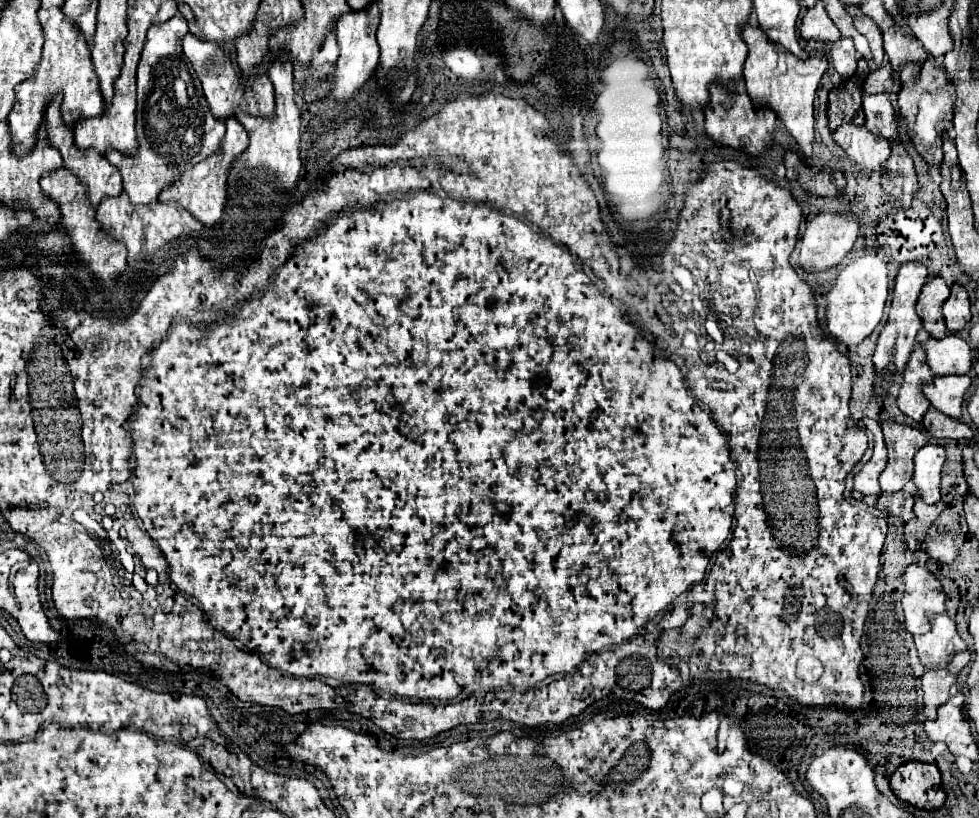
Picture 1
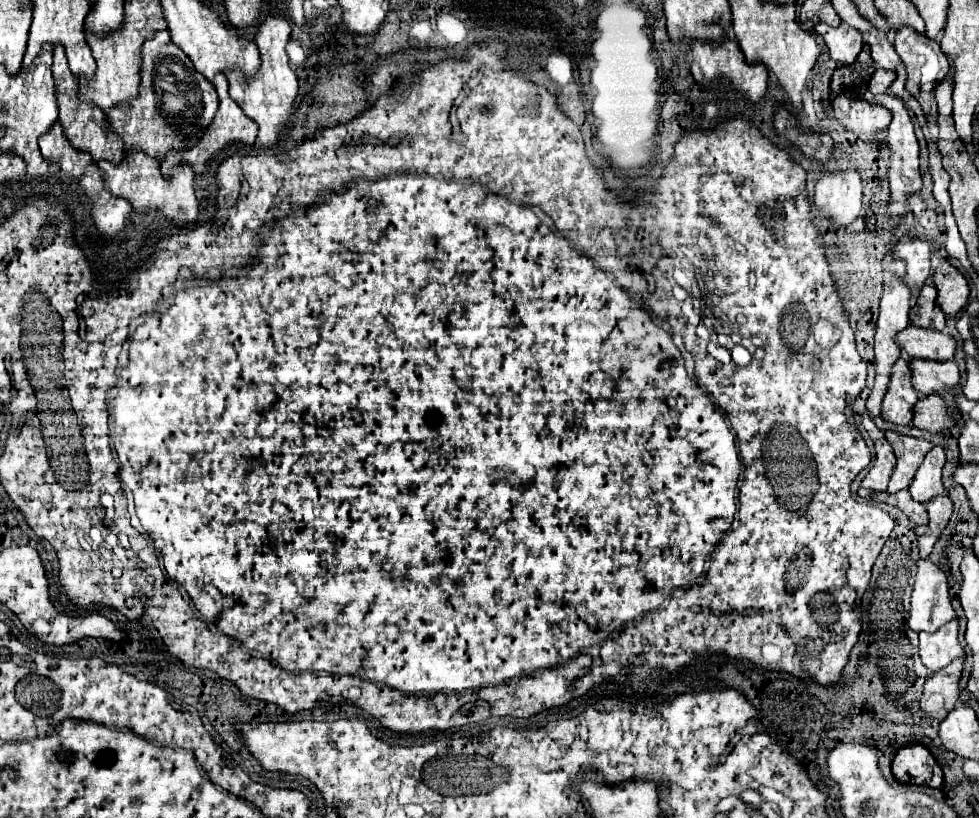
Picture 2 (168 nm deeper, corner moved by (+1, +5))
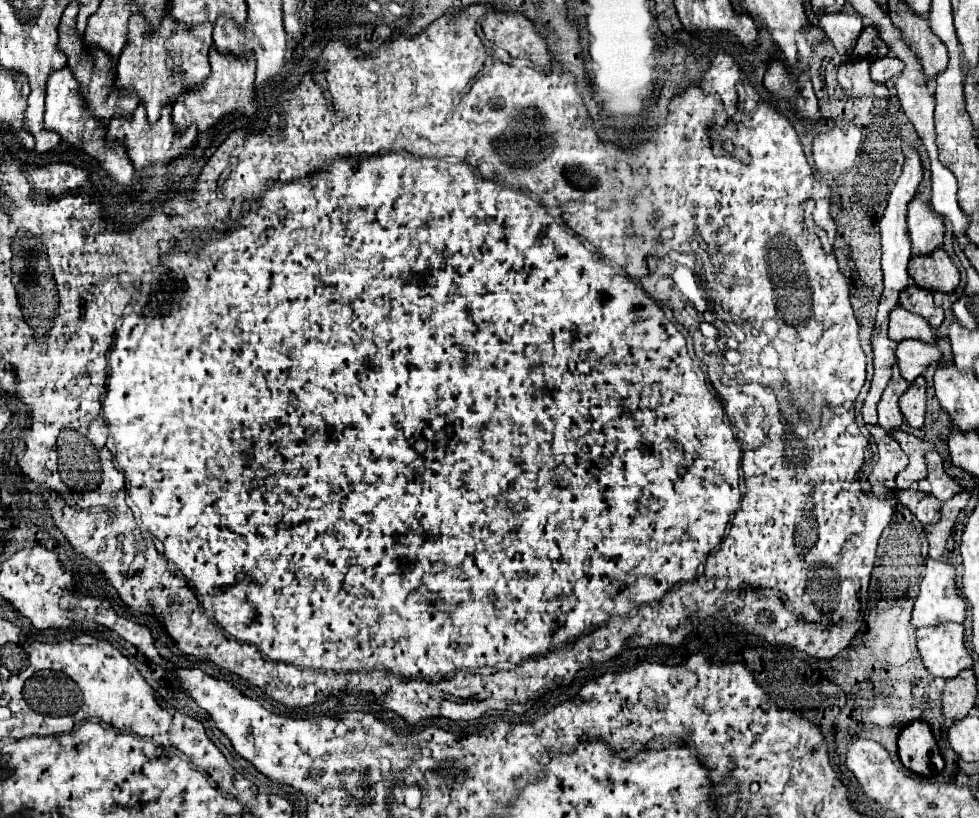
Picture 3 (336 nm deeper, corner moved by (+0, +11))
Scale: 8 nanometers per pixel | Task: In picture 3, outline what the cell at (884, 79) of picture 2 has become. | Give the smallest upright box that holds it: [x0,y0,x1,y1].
[871,56,903,82]

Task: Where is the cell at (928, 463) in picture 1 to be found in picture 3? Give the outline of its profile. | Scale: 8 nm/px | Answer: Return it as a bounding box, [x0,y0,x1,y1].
[919,452,963,502]

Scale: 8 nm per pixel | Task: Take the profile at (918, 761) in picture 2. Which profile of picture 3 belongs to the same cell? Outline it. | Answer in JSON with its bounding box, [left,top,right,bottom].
[899,720,945,776]

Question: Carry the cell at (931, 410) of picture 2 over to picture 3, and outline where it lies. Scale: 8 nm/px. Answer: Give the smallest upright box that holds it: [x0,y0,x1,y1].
[899,376,925,428]

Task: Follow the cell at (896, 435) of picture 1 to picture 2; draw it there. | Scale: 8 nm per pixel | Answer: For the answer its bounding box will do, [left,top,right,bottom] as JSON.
[886,430,932,492]

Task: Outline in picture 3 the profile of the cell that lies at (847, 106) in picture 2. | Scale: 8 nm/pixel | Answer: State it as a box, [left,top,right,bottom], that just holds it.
[837,58,889,96]

